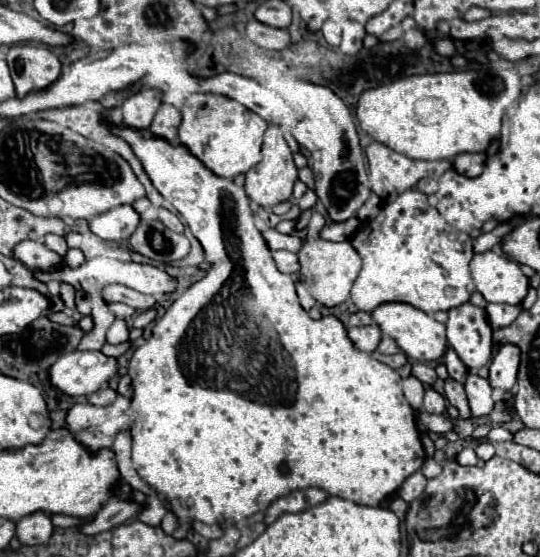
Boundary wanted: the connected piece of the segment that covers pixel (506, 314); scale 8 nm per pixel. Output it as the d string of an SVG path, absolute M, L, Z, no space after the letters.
M486 305L486 311L488 311L488 319L492 323L494 319L494 327L508 327L522 311L522 305Z

